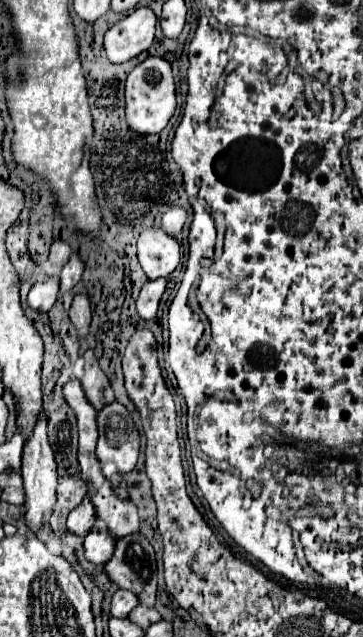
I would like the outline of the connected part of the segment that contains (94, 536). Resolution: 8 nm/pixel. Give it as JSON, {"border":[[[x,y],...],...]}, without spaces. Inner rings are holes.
{"border":[[[92,527],[90,533],[84,537],[84,549],[86,549],[86,557],[96,563],[108,563],[112,551],[114,551],[114,535],[110,535],[110,531],[106,531],[106,527]]]}

